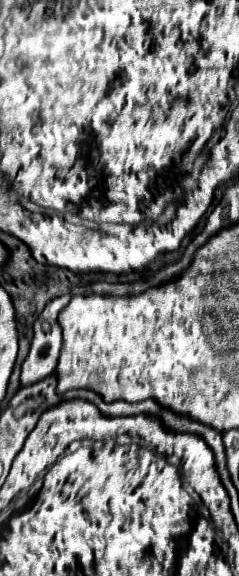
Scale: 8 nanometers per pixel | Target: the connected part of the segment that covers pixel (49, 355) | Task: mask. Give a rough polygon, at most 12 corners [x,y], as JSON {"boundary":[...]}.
{"boundary":[[68,296],[54,298],[34,322],[20,382],[30,386],[56,370],[64,346],[56,324]]}

